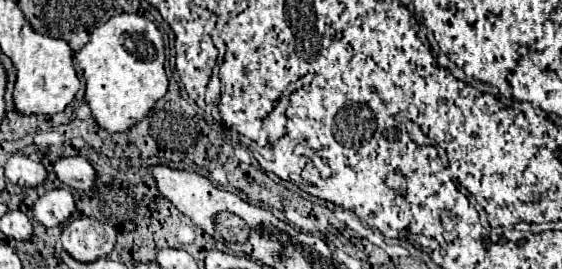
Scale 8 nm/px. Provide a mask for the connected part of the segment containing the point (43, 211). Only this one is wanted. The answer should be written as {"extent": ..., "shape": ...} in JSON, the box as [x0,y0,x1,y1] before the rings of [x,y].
{"extent":[34,188,74,226],"shape":[[[56,188],[46,192],[34,202],[34,220],[42,226],[60,226],[74,212],[74,198],[68,188]]]}

